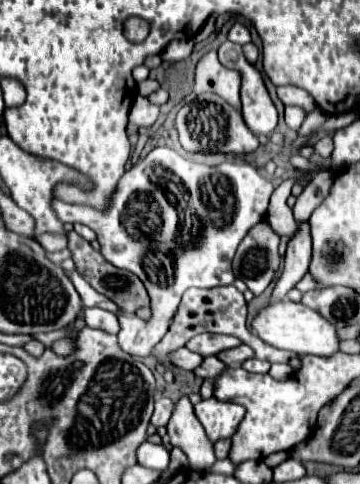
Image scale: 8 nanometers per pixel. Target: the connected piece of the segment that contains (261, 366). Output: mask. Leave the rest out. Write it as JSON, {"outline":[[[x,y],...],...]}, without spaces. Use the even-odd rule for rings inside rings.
{"outline":[[[248,359],[242,363],[242,367],[250,373],[268,373],[270,363],[268,361],[260,361],[260,359]]]}

